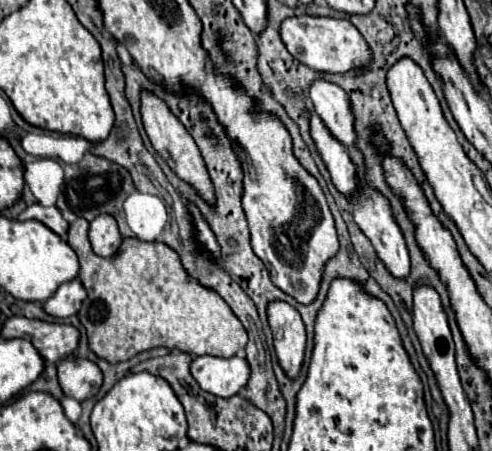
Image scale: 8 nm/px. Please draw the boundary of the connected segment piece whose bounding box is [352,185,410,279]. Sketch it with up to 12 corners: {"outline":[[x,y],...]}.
{"outline":[[368,185],[352,199],[354,221],[380,261],[410,273],[402,231],[388,201]]}

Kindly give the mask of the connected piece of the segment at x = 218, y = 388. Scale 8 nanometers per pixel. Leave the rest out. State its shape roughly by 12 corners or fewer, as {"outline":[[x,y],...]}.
{"outline":[[196,357],[190,373],[216,395],[236,395],[250,377],[244,357]]}

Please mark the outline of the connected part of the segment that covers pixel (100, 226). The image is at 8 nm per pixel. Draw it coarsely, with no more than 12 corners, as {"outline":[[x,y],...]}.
{"outline":[[112,215],[90,223],[90,245],[96,255],[110,257],[122,243]]}

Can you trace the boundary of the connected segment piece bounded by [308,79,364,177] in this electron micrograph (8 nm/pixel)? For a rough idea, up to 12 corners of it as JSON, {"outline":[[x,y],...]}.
{"outline":[[326,79],[308,97],[328,131],[350,149],[362,177],[354,119],[344,89]]}

